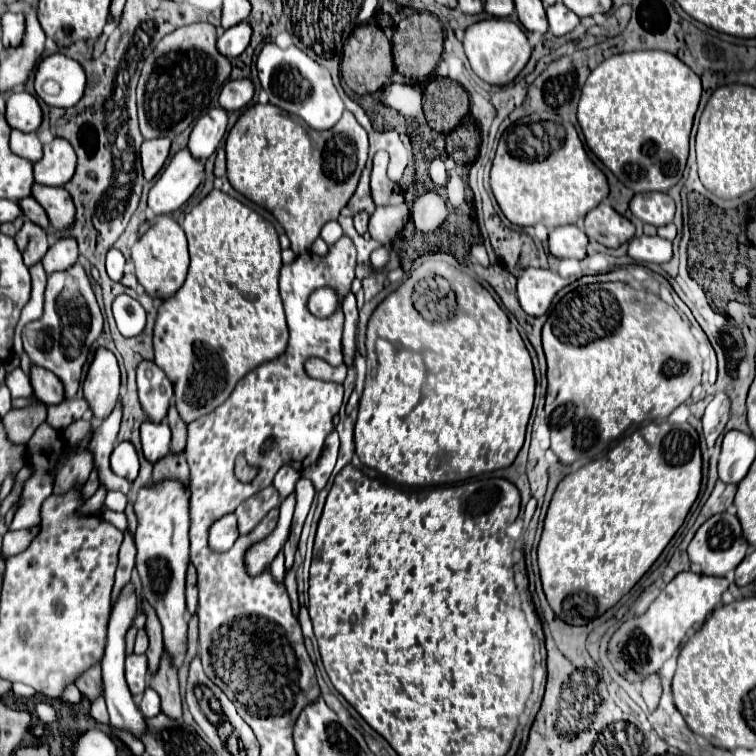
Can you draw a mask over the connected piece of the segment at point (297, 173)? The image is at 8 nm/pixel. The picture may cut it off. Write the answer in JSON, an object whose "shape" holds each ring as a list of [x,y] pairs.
{"shape":[[[266,103],[266,105],[250,105],[236,125],[230,129],[226,139],[226,157],[228,157],[228,181],[232,187],[254,201],[256,205],[268,209],[278,223],[286,229],[290,239],[290,249],[300,255],[310,251],[310,245],[318,237],[324,223],[338,219],[342,207],[354,195],[362,169],[366,165],[369,152],[369,140],[364,127],[356,121],[356,117],[344,111],[342,119],[328,131],[316,131],[303,123],[303,120],[284,113],[282,109]]]}

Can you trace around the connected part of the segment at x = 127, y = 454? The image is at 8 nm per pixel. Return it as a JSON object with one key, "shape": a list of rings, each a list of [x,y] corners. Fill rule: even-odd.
{"shape":[[[124,441],[124,443],[118,443],[112,457],[110,457],[110,465],[112,465],[112,471],[128,481],[134,481],[138,477],[138,455],[134,451],[134,445]]]}

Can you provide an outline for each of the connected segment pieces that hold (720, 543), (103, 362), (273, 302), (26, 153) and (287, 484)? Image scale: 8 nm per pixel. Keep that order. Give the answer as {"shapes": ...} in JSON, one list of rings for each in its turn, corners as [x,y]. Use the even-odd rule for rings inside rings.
{"shapes":[[[[716,513],[712,519],[708,519],[694,535],[694,539],[688,545],[688,557],[692,563],[698,563],[702,567],[704,575],[716,575],[724,577],[728,571],[734,571],[740,561],[746,557],[748,543],[742,535],[742,527],[736,515],[730,513]]],[[[98,349],[84,381],[84,397],[96,421],[106,419],[118,405],[120,371],[112,351]]],[[[212,189],[196,207],[192,207],[192,211],[184,217],[182,221],[182,229],[186,231],[188,241],[188,250],[190,255],[190,264],[184,285],[168,299],[162,301],[162,305],[158,307],[158,315],[156,315],[156,323],[154,323],[154,363],[168,375],[168,379],[174,385],[174,403],[176,409],[180,413],[180,417],[184,419],[184,423],[192,423],[194,419],[210,413],[212,409],[216,409],[218,405],[222,405],[228,395],[232,393],[234,385],[254,367],[258,367],[260,363],[268,361],[268,359],[276,359],[288,343],[288,327],[286,327],[286,317],[284,317],[284,309],[282,309],[282,299],[279,293],[279,274],[282,267],[281,247],[278,243],[278,233],[274,229],[274,225],[264,219],[262,215],[258,215],[254,209],[250,209],[248,205],[240,203],[238,199],[222,193],[220,189]]],[[[14,129],[10,137],[10,149],[16,151],[20,157],[30,159],[32,163],[42,157],[42,143],[36,133],[22,133]]],[[[284,465],[284,467],[278,469],[278,473],[274,477],[274,487],[278,489],[278,493],[280,493],[282,499],[286,499],[288,495],[294,493],[294,485],[296,485],[298,479],[300,479],[300,473],[296,469],[292,469],[288,465]]]]}

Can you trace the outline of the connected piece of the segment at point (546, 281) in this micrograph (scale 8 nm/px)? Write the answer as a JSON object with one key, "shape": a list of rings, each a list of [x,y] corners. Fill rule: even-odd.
{"shape":[[[524,269],[524,273],[518,277],[518,299],[522,309],[532,317],[544,315],[552,297],[568,283],[570,279],[564,279],[550,269]]]}

